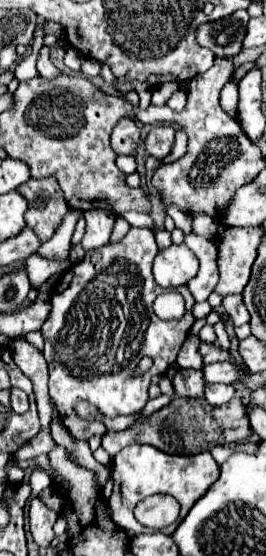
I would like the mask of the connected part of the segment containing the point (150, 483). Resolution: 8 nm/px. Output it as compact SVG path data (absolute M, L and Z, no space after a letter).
M149 444L125 446L119 454L113 456L111 466L113 466L113 492L111 492L111 498L109 498L109 506L113 508L113 522L117 526L121 526L123 530L133 530L135 534L155 532L155 530L151 530L151 528L147 528L147 526L143 526L135 520L133 508L137 506L137 502L141 502L141 500L145 500L147 496L153 496L153 494L171 494L181 504L181 514L177 518L177 522L181 522L187 516L187 512L191 510L191 506L219 478L219 466L209 452L201 452L193 458L189 458L189 456L169 456L169 454L157 450L155 446L149 446Z

